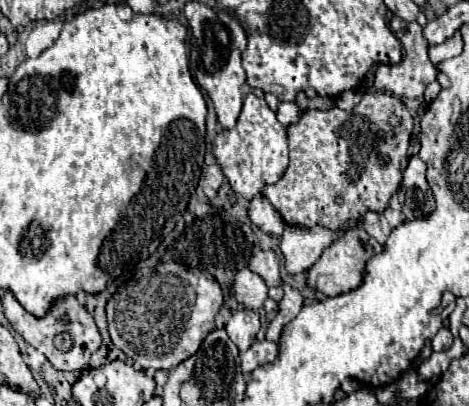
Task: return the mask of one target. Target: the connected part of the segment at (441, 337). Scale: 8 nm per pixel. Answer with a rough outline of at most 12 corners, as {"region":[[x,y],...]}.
{"region":[[441,328],[431,340],[435,352],[447,350],[453,344],[449,328]]}

